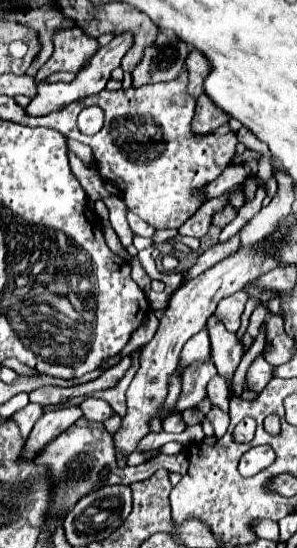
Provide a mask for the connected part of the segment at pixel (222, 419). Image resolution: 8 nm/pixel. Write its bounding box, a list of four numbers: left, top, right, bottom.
[206,406,230,438]

